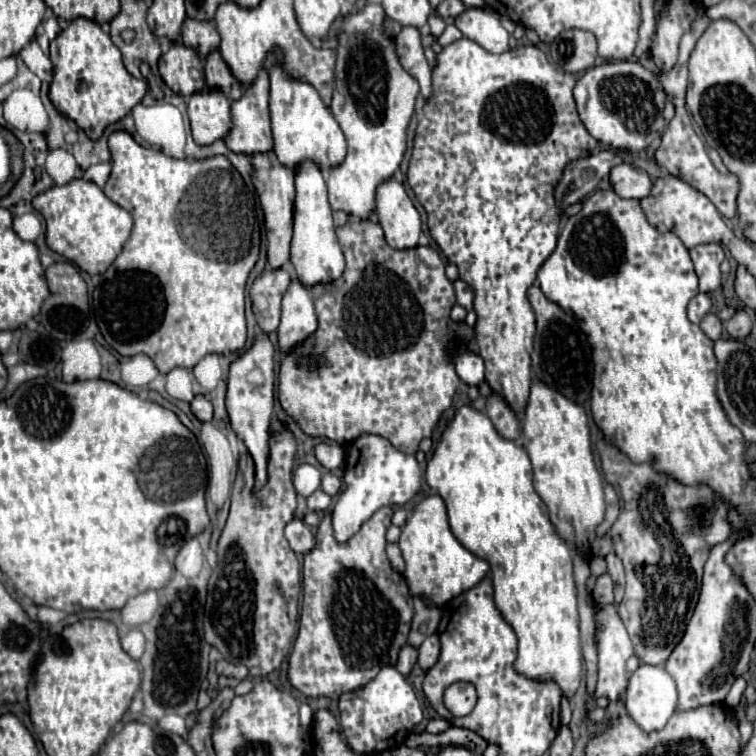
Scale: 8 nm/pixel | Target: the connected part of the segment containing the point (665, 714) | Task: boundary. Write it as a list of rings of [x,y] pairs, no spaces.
[[[639,663],[639,667],[629,677],[627,697],[625,697],[625,709],[629,717],[643,729],[643,731],[659,731],[665,727],[669,717],[677,709],[677,689],[671,679],[671,675],[659,667],[659,665],[647,665]]]

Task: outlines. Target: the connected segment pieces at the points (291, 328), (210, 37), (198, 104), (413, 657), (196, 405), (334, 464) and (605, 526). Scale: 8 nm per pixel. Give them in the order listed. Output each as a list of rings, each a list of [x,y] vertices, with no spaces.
[[[295,279],[291,281],[283,297],[281,325],[277,329],[281,353],[287,355],[289,351],[293,351],[293,347],[297,347],[297,343],[303,343],[309,335],[313,335],[313,331],[317,331],[317,317],[311,291]]]
[[[185,19],[181,41],[185,43],[185,47],[193,47],[203,61],[205,61],[205,55],[209,55],[209,51],[219,49],[219,33],[215,29],[215,23],[209,23],[209,21]]]
[[[197,93],[187,99],[187,113],[191,121],[193,141],[201,147],[211,145],[233,129],[233,117],[229,115],[231,103],[223,93]]]
[[[405,645],[405,647],[401,649],[401,653],[399,653],[397,671],[401,671],[403,675],[409,675],[409,671],[411,671],[411,669],[413,669],[413,665],[415,665],[415,661],[417,661],[417,651],[415,651],[413,647]]]
[[[195,395],[195,399],[191,401],[191,413],[201,423],[207,423],[207,421],[213,419],[213,405],[209,403],[209,399],[205,395]]]
[[[319,443],[315,447],[315,455],[317,455],[317,461],[329,469],[329,471],[335,471],[335,469],[341,469],[345,465],[345,449],[341,445],[327,445],[327,443]]]
[[[607,483],[607,485],[605,485],[605,517],[603,517],[601,525],[597,527],[597,537],[607,535],[607,531],[609,531],[611,525],[613,525],[613,521],[617,519],[617,515],[619,515],[619,499],[617,499],[615,489]]]

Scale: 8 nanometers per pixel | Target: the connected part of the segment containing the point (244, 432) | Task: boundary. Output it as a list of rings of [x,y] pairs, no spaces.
[[[265,333],[257,337],[253,347],[241,355],[229,369],[227,381],[227,413],[235,435],[245,443],[249,455],[255,461],[255,483],[263,487],[267,483],[267,461],[269,461],[269,423],[273,413],[273,345]]]

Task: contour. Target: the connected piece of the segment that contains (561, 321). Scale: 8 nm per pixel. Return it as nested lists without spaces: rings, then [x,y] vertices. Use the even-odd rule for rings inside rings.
[[[531,285],[529,303],[537,317],[537,335],[535,335],[535,349],[533,349],[533,375],[561,391],[565,397],[573,399],[579,405],[585,405],[591,397],[591,377],[593,377],[593,361],[591,361],[591,347],[585,343],[585,333],[579,327],[575,315],[565,313],[557,303],[545,299],[543,291],[537,285]]]

